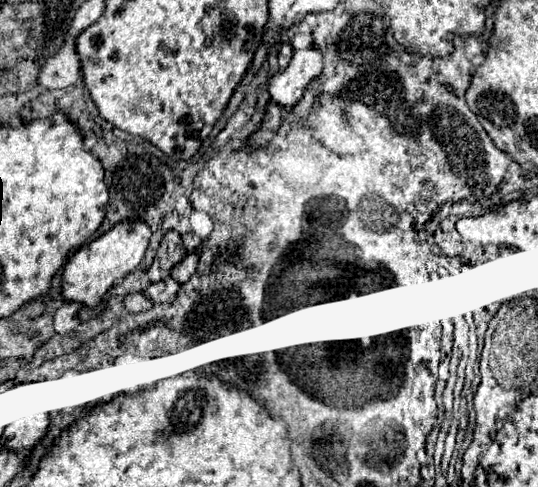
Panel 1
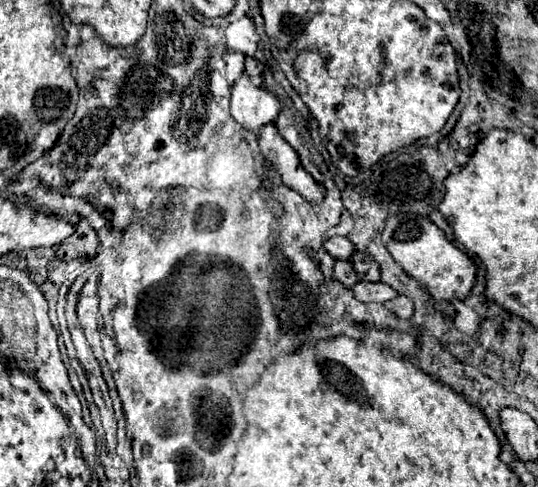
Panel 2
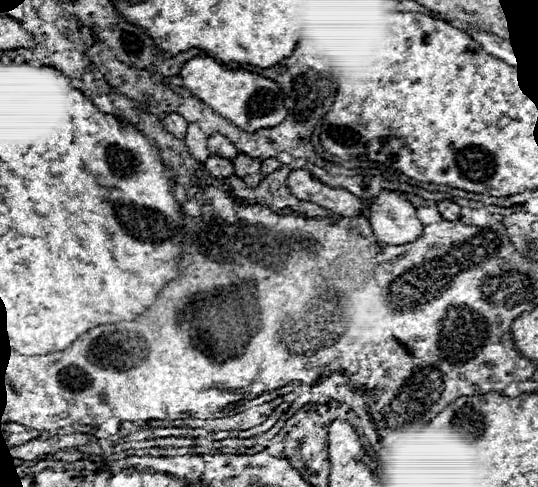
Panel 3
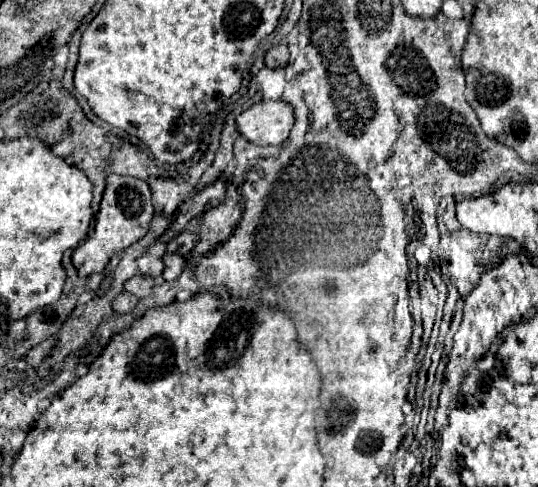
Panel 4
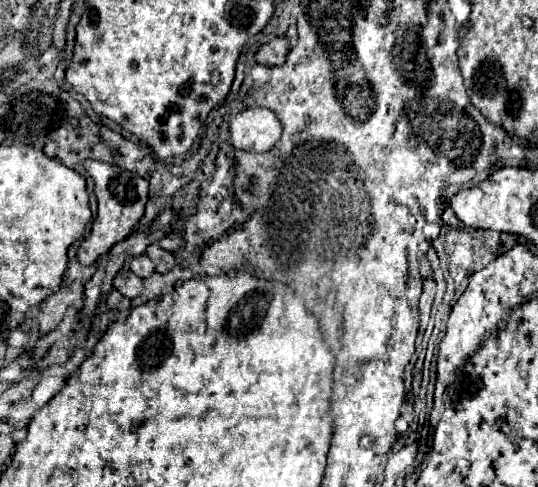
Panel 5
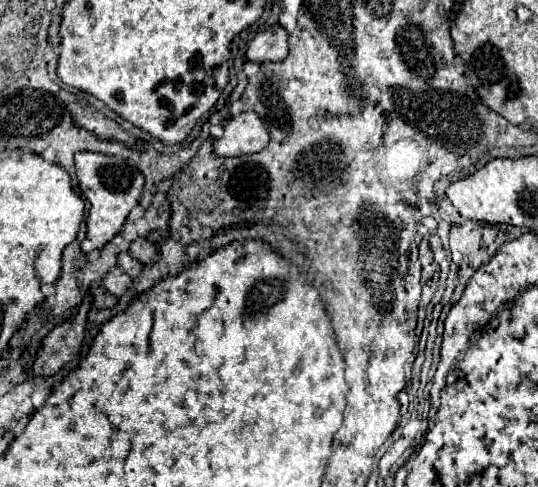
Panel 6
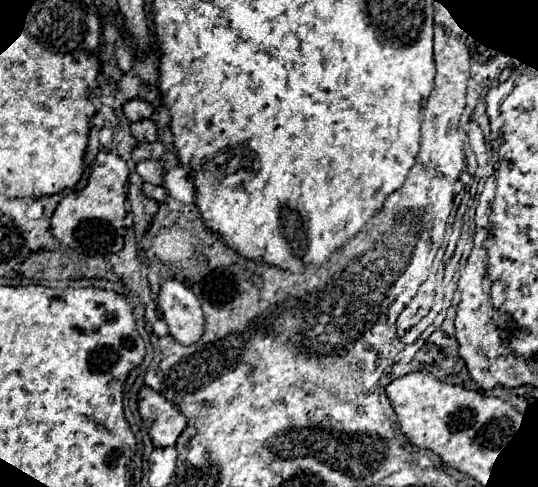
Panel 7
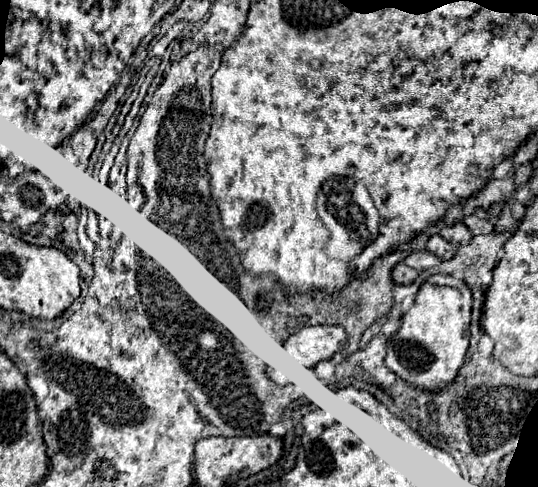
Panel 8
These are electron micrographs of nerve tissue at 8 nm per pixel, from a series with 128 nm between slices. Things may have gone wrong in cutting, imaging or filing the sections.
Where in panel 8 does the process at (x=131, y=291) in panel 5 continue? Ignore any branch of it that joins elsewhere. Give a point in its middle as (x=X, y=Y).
(x=457, y=233)

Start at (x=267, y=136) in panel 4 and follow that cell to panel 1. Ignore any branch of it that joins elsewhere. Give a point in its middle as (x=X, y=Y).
(x=287, y=88)

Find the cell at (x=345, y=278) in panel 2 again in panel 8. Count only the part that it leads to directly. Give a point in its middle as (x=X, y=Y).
(x=423, y=259)

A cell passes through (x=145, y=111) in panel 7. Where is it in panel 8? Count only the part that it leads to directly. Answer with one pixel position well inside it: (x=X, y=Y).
(x=477, y=225)

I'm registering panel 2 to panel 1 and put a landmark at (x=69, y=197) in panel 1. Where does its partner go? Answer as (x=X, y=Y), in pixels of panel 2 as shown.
(x=478, y=210)

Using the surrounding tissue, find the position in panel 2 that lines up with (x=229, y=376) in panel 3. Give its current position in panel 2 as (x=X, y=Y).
(x=143, y=313)

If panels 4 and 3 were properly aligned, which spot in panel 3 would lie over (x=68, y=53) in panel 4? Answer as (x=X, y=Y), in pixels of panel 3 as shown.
(x=402, y=1)

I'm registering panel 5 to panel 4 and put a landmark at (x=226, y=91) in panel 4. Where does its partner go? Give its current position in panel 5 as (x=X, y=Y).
(x=226, y=91)

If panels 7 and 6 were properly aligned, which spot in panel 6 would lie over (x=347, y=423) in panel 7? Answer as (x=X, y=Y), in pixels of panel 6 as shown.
(x=428, y=129)

